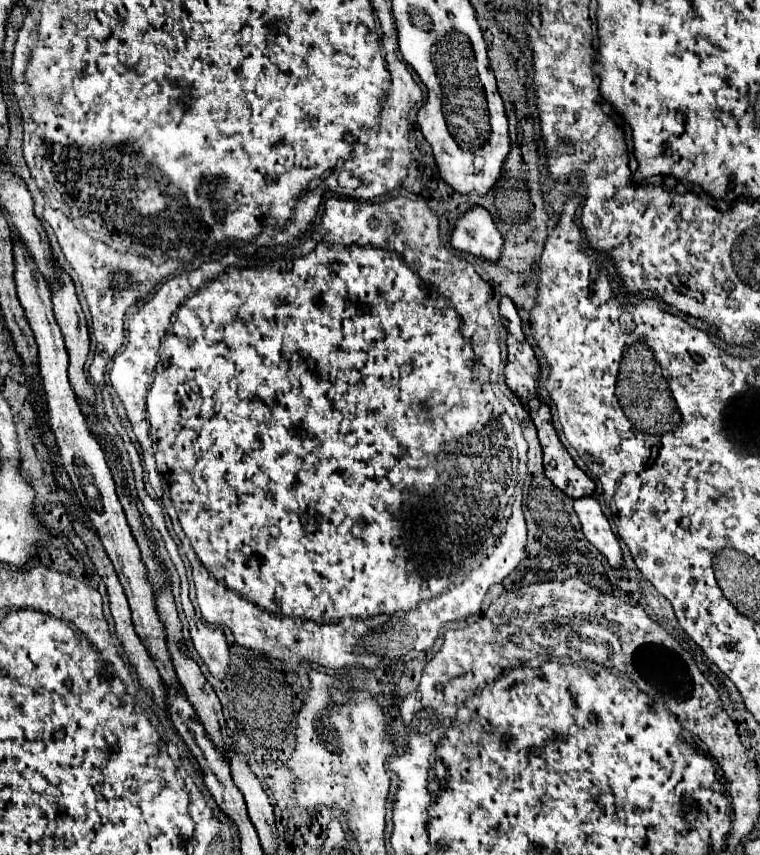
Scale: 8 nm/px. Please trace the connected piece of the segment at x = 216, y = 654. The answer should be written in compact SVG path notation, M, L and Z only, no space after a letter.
M197 621L195 625L191 625L191 639L209 673L219 681L225 681L229 677L227 671L231 665L231 657L223 629L209 627L203 621Z

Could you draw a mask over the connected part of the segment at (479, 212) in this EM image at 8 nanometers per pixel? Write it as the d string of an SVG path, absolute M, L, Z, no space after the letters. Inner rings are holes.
M473 207L465 213L451 233L451 245L485 261L499 261L503 249L503 237L497 229L491 213L483 207Z

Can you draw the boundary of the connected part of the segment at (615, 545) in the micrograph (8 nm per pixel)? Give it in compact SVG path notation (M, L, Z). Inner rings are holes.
M583 497L573 503L573 509L581 521L583 535L593 543L609 561L611 567L619 569L623 565L623 553L617 537L613 535L607 517L603 515L595 497Z

